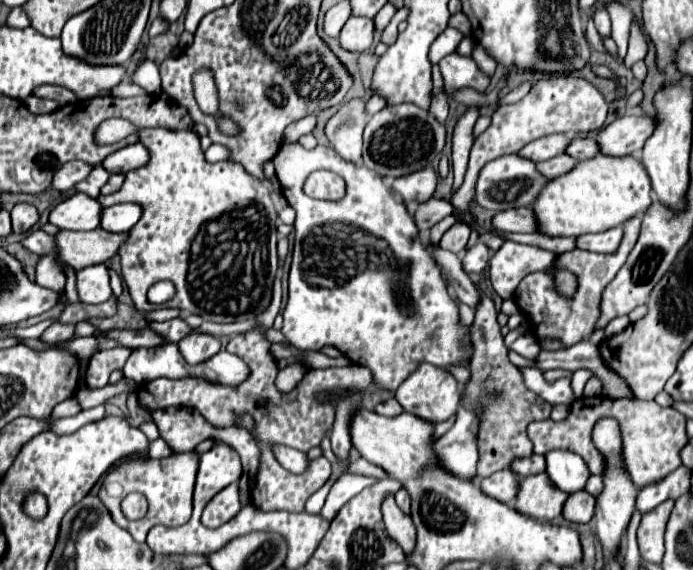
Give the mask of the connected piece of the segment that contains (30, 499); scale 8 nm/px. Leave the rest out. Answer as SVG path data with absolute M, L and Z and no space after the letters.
M36 491L28 493L26 495L26 509L24 511L26 511L26 515L40 515L40 517L44 517L44 513L48 511L46 497L42 493L36 493Z

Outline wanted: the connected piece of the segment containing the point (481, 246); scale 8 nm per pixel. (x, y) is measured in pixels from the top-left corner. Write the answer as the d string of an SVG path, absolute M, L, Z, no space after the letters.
M478 241L472 249L468 249L462 257L462 267L466 273L480 273L486 263L490 259L490 253L488 253L488 247L484 241Z

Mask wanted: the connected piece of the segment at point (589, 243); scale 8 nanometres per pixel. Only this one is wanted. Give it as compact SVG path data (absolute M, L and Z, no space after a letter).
M614 227L604 233L596 233L596 235L582 235L582 237L578 237L576 247L594 251L594 253L612 253L612 251L616 251L616 247L620 247L622 235L624 235L622 227Z

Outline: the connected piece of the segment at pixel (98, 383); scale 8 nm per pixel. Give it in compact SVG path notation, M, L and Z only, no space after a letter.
M114 347L114 349L106 349L106 351L96 353L88 361L86 383L90 387L104 387L108 383L110 373L116 369L122 369L130 353L132 353L132 349L126 349L126 347Z

